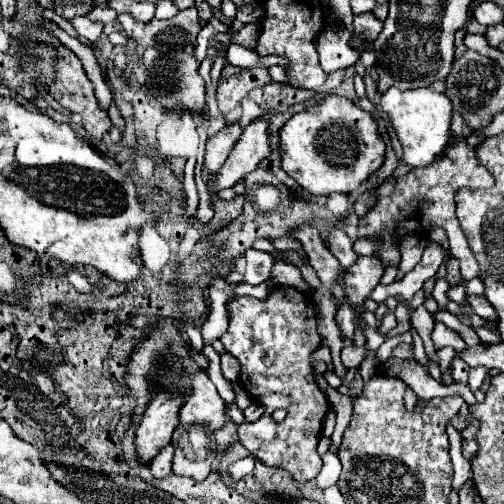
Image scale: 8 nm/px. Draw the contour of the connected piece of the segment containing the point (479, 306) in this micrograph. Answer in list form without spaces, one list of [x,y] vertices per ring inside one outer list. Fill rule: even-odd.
[[[467,296],[469,300],[469,306],[493,328],[497,328],[497,316],[495,316],[495,308],[481,296]]]

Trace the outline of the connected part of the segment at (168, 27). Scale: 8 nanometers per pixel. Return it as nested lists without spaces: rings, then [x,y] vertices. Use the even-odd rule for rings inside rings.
[[[195,8],[179,12],[179,16],[169,20],[149,20],[147,24],[135,22],[131,16],[121,14],[119,22],[125,34],[143,48],[157,48],[159,52],[179,52],[187,44],[197,44],[197,34],[201,30],[201,20]]]

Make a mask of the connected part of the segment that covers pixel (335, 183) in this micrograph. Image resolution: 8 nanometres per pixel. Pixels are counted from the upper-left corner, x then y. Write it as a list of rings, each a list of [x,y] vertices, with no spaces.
[[[327,96],[305,112],[295,114],[279,132],[279,148],[283,170],[315,196],[329,196],[333,192],[349,194],[351,190],[359,188],[361,182],[367,180],[375,170],[379,170],[385,160],[385,142],[377,130],[377,122],[371,114],[357,108],[357,104],[343,96]]]

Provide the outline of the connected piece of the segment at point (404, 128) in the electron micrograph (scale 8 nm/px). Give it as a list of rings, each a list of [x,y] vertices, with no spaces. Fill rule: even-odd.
[[[389,88],[381,96],[381,108],[389,114],[391,124],[401,140],[403,146],[403,160],[411,168],[423,168],[435,160],[437,154],[441,154],[451,138],[451,102],[443,92],[437,92],[433,88],[417,88],[417,90],[405,90]]]

